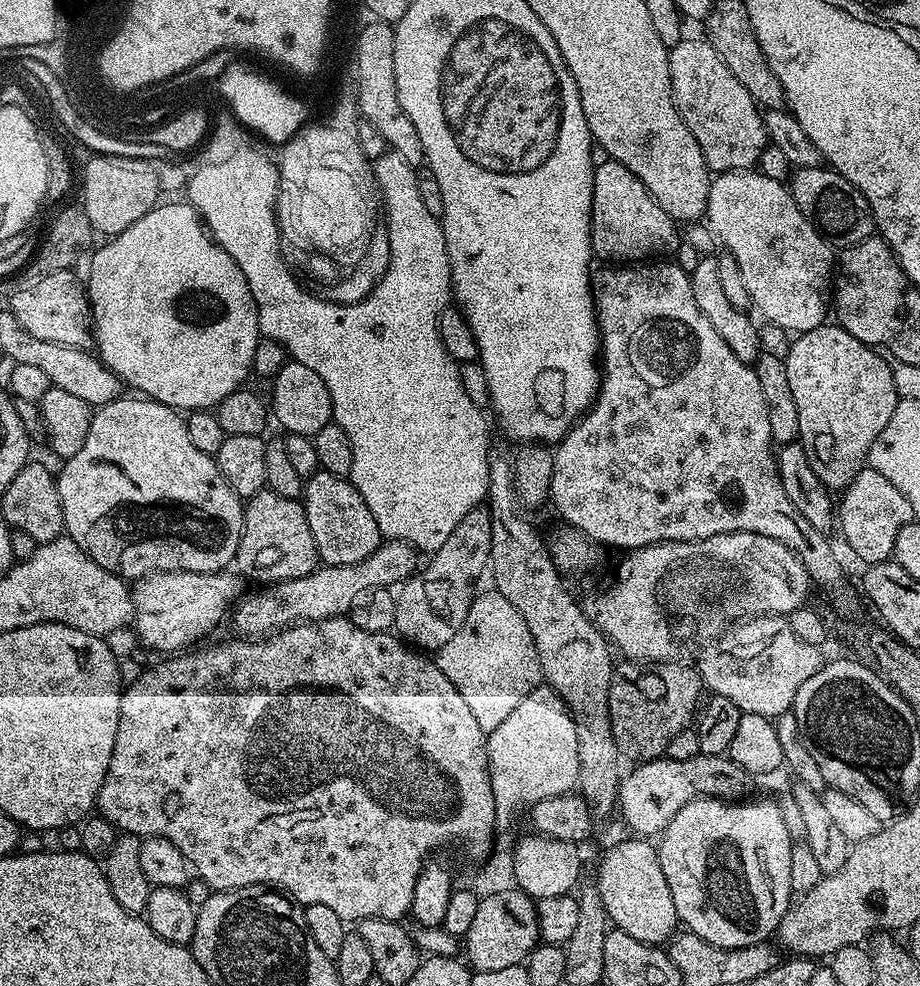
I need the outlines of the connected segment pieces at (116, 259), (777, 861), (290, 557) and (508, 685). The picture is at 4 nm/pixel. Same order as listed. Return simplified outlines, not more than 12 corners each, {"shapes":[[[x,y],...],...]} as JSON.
{"shapes":[[[187,202],[91,253],[104,367],[184,414],[249,379],[238,262]],[[695,800],[658,837],[677,921],[765,943],[794,896],[779,803]],[[247,497],[234,561],[245,581],[297,580],[320,563],[300,500]],[[476,594],[434,659],[486,734],[543,681],[525,619]]]}

